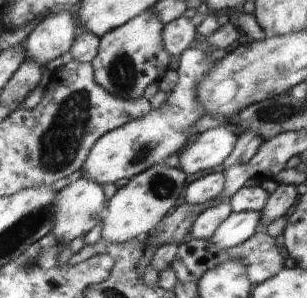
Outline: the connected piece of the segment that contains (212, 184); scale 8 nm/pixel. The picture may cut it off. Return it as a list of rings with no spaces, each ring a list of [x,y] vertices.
[[[224,171],[207,173],[207,175],[203,175],[203,177],[199,177],[199,179],[186,185],[182,202],[201,206],[219,197],[223,193],[225,185]]]

